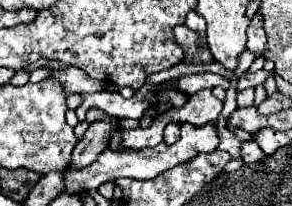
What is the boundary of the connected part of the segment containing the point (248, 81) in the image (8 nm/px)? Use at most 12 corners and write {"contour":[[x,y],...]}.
{"contour":[[262,69],[244,72],[238,79],[237,92],[264,84],[274,72]]}

